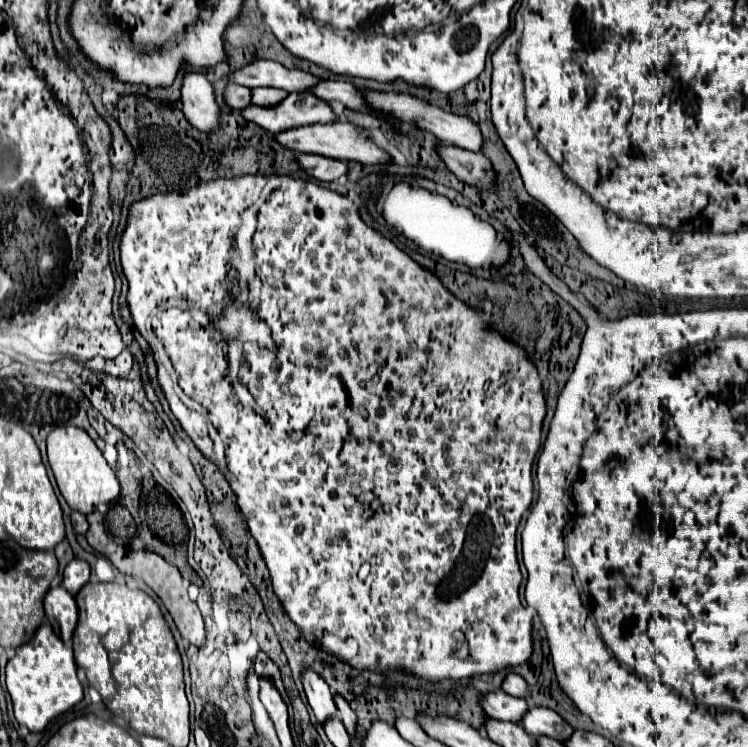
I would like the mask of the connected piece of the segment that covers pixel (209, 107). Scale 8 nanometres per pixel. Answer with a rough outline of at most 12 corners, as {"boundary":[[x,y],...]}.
{"boundary":[[184,73],[182,111],[202,129],[218,129],[212,83]]}

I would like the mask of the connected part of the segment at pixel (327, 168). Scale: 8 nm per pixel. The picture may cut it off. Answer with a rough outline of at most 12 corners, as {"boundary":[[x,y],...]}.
{"boundary":[[298,155],[298,165],[314,179],[330,183],[348,167],[322,155]]}

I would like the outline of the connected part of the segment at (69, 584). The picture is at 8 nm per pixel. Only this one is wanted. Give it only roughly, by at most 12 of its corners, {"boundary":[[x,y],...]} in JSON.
{"boundary":[[72,559],[64,569],[62,587],[76,595],[90,579],[90,565]]}

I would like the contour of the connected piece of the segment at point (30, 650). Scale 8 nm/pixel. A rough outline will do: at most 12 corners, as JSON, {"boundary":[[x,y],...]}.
{"boundary":[[50,623],[16,649],[16,721],[42,731],[84,697],[72,647]]}

